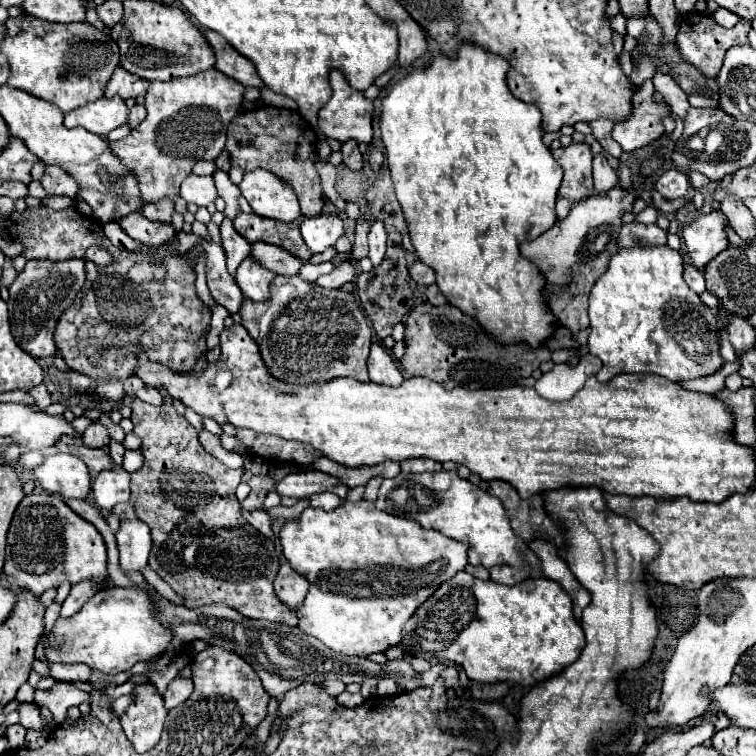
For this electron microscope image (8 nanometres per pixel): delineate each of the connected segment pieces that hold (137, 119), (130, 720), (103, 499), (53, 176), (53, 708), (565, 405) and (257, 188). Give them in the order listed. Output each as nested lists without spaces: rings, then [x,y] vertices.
[[[135,103],[135,107],[129,111],[129,127],[135,129],[145,119],[145,107],[141,103]]]
[[[149,681],[137,685],[133,693],[137,697],[121,715],[121,725],[135,751],[145,753],[159,743],[167,721],[167,711],[163,707],[163,697]]]
[[[115,467],[113,471],[101,471],[91,485],[93,503],[101,511],[111,511],[115,503],[129,501],[129,473],[123,467]]]
[[[55,165],[47,167],[43,177],[41,177],[41,185],[47,191],[47,195],[69,195],[69,197],[77,197],[79,185],[67,177],[67,173]]]
[[[57,681],[57,685],[53,685],[51,689],[35,691],[35,703],[39,703],[41,707],[47,707],[59,723],[65,721],[67,707],[79,705],[85,700],[90,700],[90,697],[89,693],[77,689],[73,683],[65,683],[65,681]]]
[[[233,325],[221,333],[221,355],[216,368],[197,373],[173,373],[171,369],[139,357],[137,373],[143,383],[165,387],[171,397],[181,399],[195,413],[215,419],[217,423],[233,423],[257,433],[271,433],[283,439],[297,439],[319,449],[325,457],[345,465],[379,465],[387,459],[403,461],[413,457],[429,457],[435,461],[455,461],[469,467],[485,481],[501,479],[511,483],[521,497],[561,489],[597,485],[613,495],[629,497],[689,497],[691,501],[721,503],[731,493],[747,493],[755,481],[755,455],[751,447],[731,439],[731,411],[707,393],[695,393],[673,381],[651,373],[617,375],[607,383],[589,377],[587,383],[569,401],[549,401],[535,387],[505,387],[469,391],[455,387],[447,391],[437,381],[425,377],[409,377],[399,387],[383,387],[377,383],[361,383],[351,377],[339,377],[323,385],[307,385],[299,389],[271,379],[261,361],[255,341],[243,325]]]
[[[249,171],[239,183],[241,195],[249,201],[253,213],[291,223],[301,217],[299,201],[285,181],[269,171]]]

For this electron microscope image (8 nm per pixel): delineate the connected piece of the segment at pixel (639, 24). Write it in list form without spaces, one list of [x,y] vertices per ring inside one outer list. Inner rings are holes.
[[[627,19],[626,33],[629,37],[637,39],[645,29],[644,19]]]

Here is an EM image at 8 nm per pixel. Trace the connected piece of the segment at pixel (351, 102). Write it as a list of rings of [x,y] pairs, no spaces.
[[[333,69],[329,73],[329,83],[331,83],[331,89],[333,89],[333,95],[331,99],[327,101],[327,105],[319,111],[319,129],[327,135],[327,137],[333,137],[341,143],[349,141],[349,139],[355,139],[357,143],[371,143],[373,139],[373,129],[371,129],[371,113],[373,113],[373,101],[365,99],[361,91],[355,91],[349,87],[349,83],[345,81],[343,73]]]

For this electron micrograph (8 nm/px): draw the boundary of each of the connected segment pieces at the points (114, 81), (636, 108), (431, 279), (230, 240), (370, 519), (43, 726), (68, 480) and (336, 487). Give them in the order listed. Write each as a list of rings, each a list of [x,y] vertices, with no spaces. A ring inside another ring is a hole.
[[[117,67],[115,73],[113,73],[113,77],[107,83],[105,97],[115,97],[115,95],[119,95],[123,99],[143,97],[147,93],[147,87],[149,87],[149,81],[145,81],[141,77],[135,77],[129,71]]]
[[[651,80],[643,81],[641,91],[633,95],[631,115],[615,123],[611,137],[623,147],[623,151],[635,151],[639,147],[645,147],[647,143],[659,139],[665,133],[661,117],[669,115],[669,107],[655,103],[653,93],[655,87]]]
[[[415,261],[413,267],[409,269],[409,275],[417,285],[433,285],[435,283],[435,271],[429,265],[423,265],[423,261]]]
[[[225,217],[219,229],[221,229],[221,239],[223,239],[223,251],[227,253],[227,271],[231,273],[231,277],[235,277],[239,263],[251,253],[251,245],[233,229],[231,219]]]
[[[361,499],[357,503],[343,501],[333,511],[325,511],[325,509],[319,509],[319,507],[309,507],[297,519],[285,521],[285,525],[279,531],[279,541],[281,541],[283,555],[289,561],[289,565],[309,581],[309,593],[307,593],[303,605],[297,609],[299,629],[303,629],[305,633],[309,633],[309,635],[317,637],[319,641],[323,641],[331,651],[343,653],[343,655],[349,655],[349,657],[369,657],[373,653],[379,653],[379,651],[385,651],[385,649],[397,645],[403,639],[403,625],[411,619],[411,613],[415,613],[415,609],[419,609],[419,605],[423,605],[423,601],[427,601],[427,597],[431,597],[431,593],[435,593],[435,589],[439,589],[441,583],[451,579],[457,571],[463,571],[465,565],[467,565],[467,545],[465,543],[449,539],[449,537],[445,537],[439,531],[421,529],[421,525],[417,521],[403,519],[403,517],[379,511],[373,505],[373,501],[365,501],[365,499]]]
[[[19,703],[17,713],[19,713],[19,717],[21,717],[21,721],[19,721],[19,723],[21,723],[25,729],[51,731],[51,729],[57,725],[53,717],[51,717],[51,719],[43,717],[41,707],[39,707],[39,705],[35,705],[35,703]]]
[[[55,453],[47,455],[41,465],[33,467],[31,473],[41,483],[43,489],[51,493],[59,493],[65,499],[85,499],[91,485],[91,475],[87,465],[69,453]]]
[[[305,471],[305,473],[289,473],[289,475],[285,475],[281,481],[275,483],[275,491],[279,495],[295,497],[295,499],[303,499],[303,497],[311,497],[315,493],[331,491],[331,493],[337,493],[341,499],[345,499],[349,487],[343,485],[339,479],[327,475],[327,473]]]

